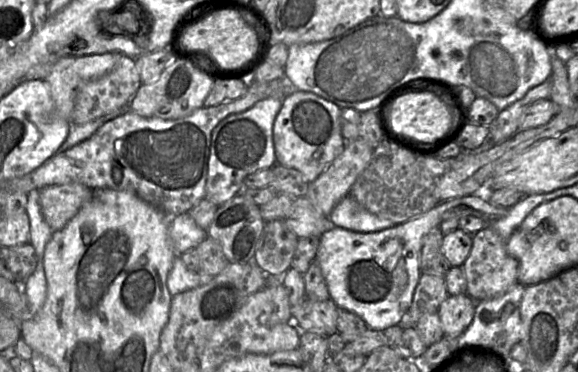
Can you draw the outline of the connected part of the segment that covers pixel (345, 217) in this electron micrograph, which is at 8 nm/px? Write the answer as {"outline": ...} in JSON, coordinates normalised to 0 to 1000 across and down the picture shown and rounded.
{"outline":[[[607,524],[597,527],[567,583],[578,608],[621,626],[652,624],[685,605],[637,570]]]}

